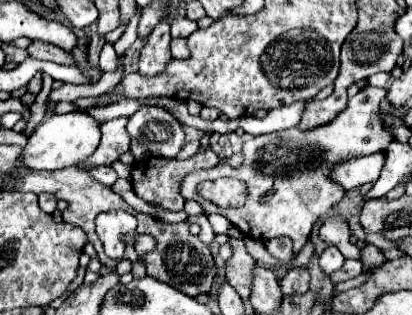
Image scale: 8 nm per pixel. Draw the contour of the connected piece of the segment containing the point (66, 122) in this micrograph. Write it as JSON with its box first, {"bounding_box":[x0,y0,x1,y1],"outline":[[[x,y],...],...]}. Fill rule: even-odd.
{"bounding_box":[24,111,100,169],"outline":[[[72,111],[66,115],[56,115],[44,121],[34,135],[30,135],[28,145],[24,147],[24,167],[32,169],[64,169],[64,167],[78,167],[88,161],[100,141],[100,123],[88,115],[86,111]]]}

